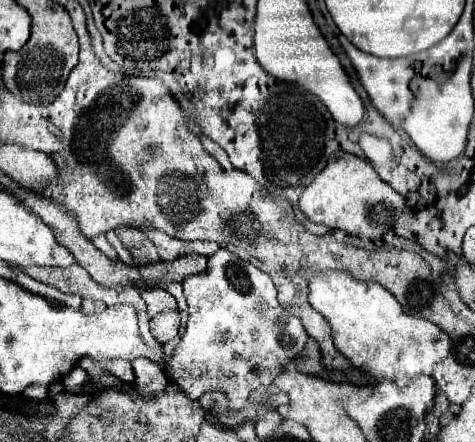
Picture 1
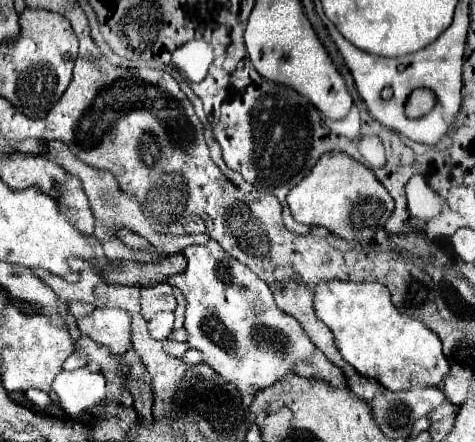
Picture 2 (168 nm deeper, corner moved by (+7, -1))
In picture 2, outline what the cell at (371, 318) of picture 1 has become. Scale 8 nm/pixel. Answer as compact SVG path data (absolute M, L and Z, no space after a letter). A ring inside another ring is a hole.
M324 281L318 283L314 291L314 311L320 321L326 323L326 327L334 335L334 343L344 357L360 375L378 381L386 389L402 391L410 387L424 387L424 385L438 385L442 377L448 373L448 361L442 353L442 341L440 337L430 331L422 321L412 319L404 313L400 313L392 301L390 293L380 283L350 283L350 281Z

